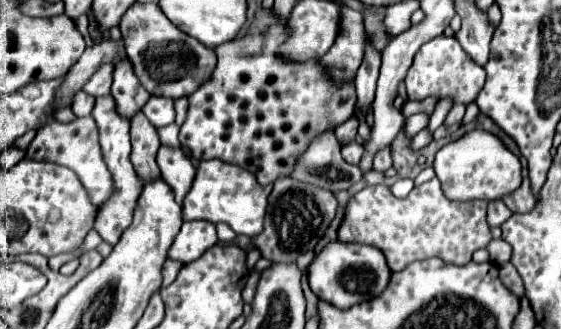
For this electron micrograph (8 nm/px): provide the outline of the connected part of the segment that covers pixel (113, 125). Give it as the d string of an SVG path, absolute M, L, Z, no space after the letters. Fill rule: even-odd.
M112 96L96 98L96 106L94 106L92 116L94 116L98 130L100 130L100 148L102 148L104 162L112 174L112 180L114 180L114 192L112 192L110 200L106 204L102 204L98 218L94 222L94 230L102 236L104 242L114 246L120 240L122 232L132 224L132 214L134 214L134 208L136 208L136 202L142 194L144 184L138 180L138 176L130 164L130 158L128 158L130 156L130 122L124 120L116 112L116 104L114 104Z

